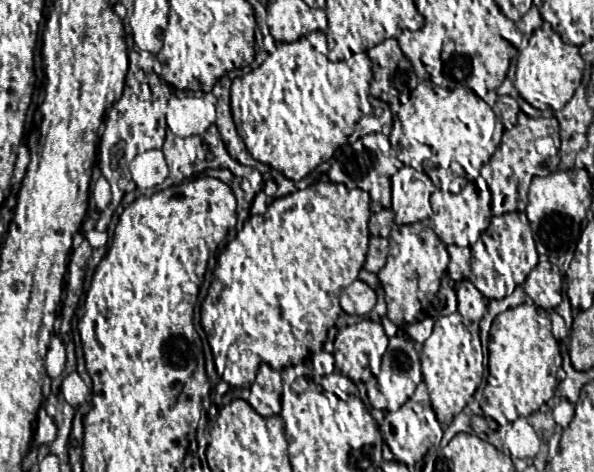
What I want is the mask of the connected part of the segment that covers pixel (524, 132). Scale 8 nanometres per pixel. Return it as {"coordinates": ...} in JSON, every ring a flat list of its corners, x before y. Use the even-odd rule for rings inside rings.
{"coordinates":[[520,111,518,123,512,129,504,131,502,143,498,145,498,149,494,151,490,161,480,169,482,177,477,178,477,188,480,191,490,191,493,216,501,216,506,211,523,212,528,205,528,187,530,187,532,177,550,175,558,169,558,161,560,161,558,155,550,158,542,157,534,147,534,141,538,137,550,135,550,129,556,129,556,123,558,121,554,117,552,119,544,119,544,117,532,119]]}

